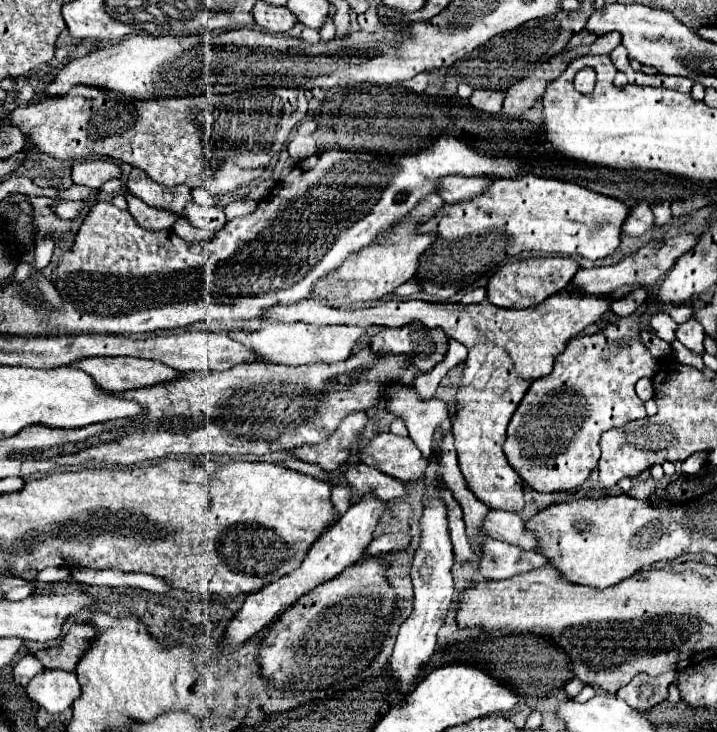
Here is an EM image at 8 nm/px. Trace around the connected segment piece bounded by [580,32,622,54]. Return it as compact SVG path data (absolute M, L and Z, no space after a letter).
M612 32L612 34L604 34L604 36L598 36L596 42L594 42L592 46L582 48L580 54L610 54L620 42L622 42L620 34L616 34L616 32Z

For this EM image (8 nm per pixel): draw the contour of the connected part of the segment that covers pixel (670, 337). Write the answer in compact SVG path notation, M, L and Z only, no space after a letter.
M654 312L652 316L650 316L650 320L648 320L648 328L658 336L658 338L662 338L662 340L666 340L666 342L674 342L676 340L676 328L678 328L678 324L666 314L666 312Z

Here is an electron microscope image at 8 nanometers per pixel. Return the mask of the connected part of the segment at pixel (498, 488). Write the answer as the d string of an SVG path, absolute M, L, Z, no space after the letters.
M582 288L560 292L546 298L532 308L498 308L488 300L480 304L430 304L422 300L392 300L372 308L330 308L318 300L300 300L290 306L272 306L264 310L262 318L276 322L306 322L314 326L342 324L342 326L390 326L400 328L408 324L422 324L426 328L442 328L450 338L468 346L468 358L462 380L456 392L456 414L452 418L452 432L460 470L468 488L494 510L516 512L524 506L522 478L512 470L504 458L502 444L506 440L506 426L534 380L546 376L558 354L576 338L586 326L596 324L608 310L614 296L586 294Z

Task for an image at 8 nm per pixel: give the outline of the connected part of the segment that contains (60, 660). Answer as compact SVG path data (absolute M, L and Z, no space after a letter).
M72 624L68 636L60 642L60 646L39 650L36 658L46 669L66 670L76 672L76 664L90 648L90 642L98 638L98 632L90 624Z

